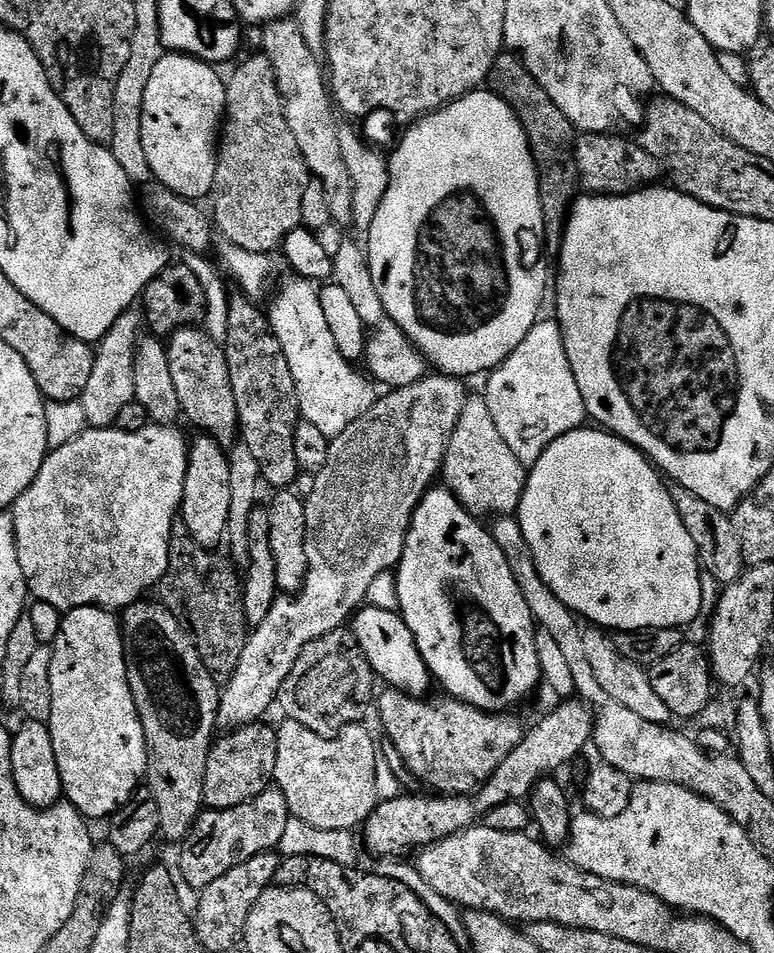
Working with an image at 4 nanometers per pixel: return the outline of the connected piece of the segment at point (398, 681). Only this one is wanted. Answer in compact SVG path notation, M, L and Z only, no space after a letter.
M364 606L355 613L350 624L351 631L356 633L356 641L364 656L370 662L373 673L385 680L389 689L406 692L409 696L427 697L428 687L434 684L434 677L429 672L426 662L416 645L410 626L406 626L399 611L391 612L381 608Z

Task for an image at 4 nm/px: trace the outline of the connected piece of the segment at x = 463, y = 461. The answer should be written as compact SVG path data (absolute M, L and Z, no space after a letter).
M483 398L469 399L465 406L464 417L456 427L454 454L449 454L444 460L442 480L448 491L458 498L460 505L477 518L508 518L519 513L526 468L514 450L506 446Z

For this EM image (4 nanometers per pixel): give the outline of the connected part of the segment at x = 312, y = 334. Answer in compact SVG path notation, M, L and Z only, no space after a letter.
M293 275L291 279L281 286L270 309L273 334L290 364L302 419L310 422L310 426L318 426L322 434L335 438L372 409L378 392L372 389L373 381L367 375L359 376L352 369L355 368L353 361L347 360L338 350L338 342L334 342L334 334L322 310L320 288L303 276Z

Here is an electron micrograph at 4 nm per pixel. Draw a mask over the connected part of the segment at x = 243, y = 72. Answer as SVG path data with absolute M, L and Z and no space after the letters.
M257 54L253 60L248 60L236 73L226 80L228 86L228 110L226 119L222 125L222 139L218 144L218 159L216 162L216 186L214 189L214 201L216 200L216 212L214 211L214 220L218 225L219 231L224 231L224 236L228 239L227 243L233 248L241 248L242 250L250 250L251 252L263 252L272 254L272 251L279 249L283 245L284 240L293 230L304 224L304 211L302 210L302 200L306 198L306 190L308 189L308 181L310 173L308 171L308 163L304 160L303 153L298 148L298 142L294 138L294 134L288 125L288 119L284 116L284 99L280 96L280 86L276 81L276 74L272 69L272 63L268 61L267 56Z

